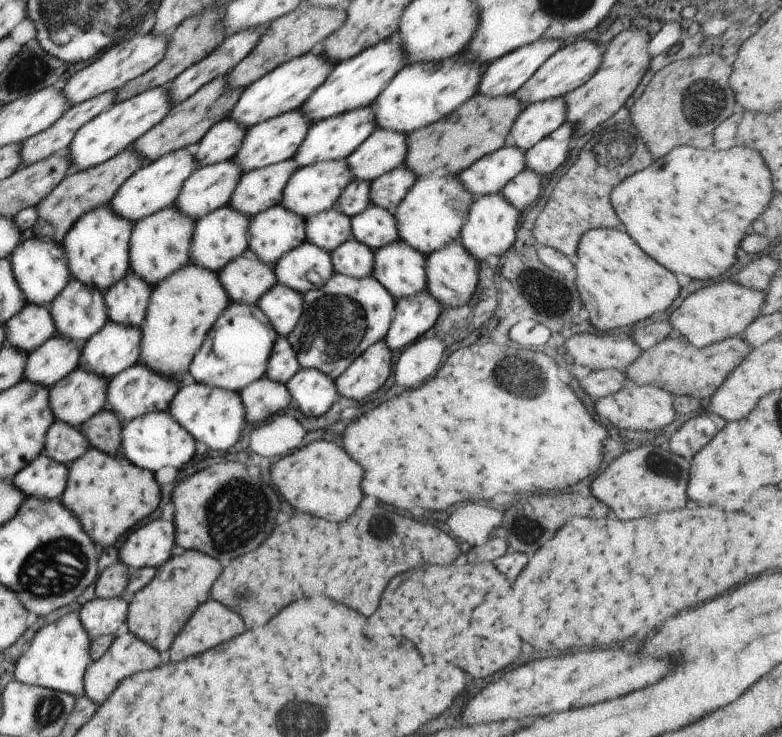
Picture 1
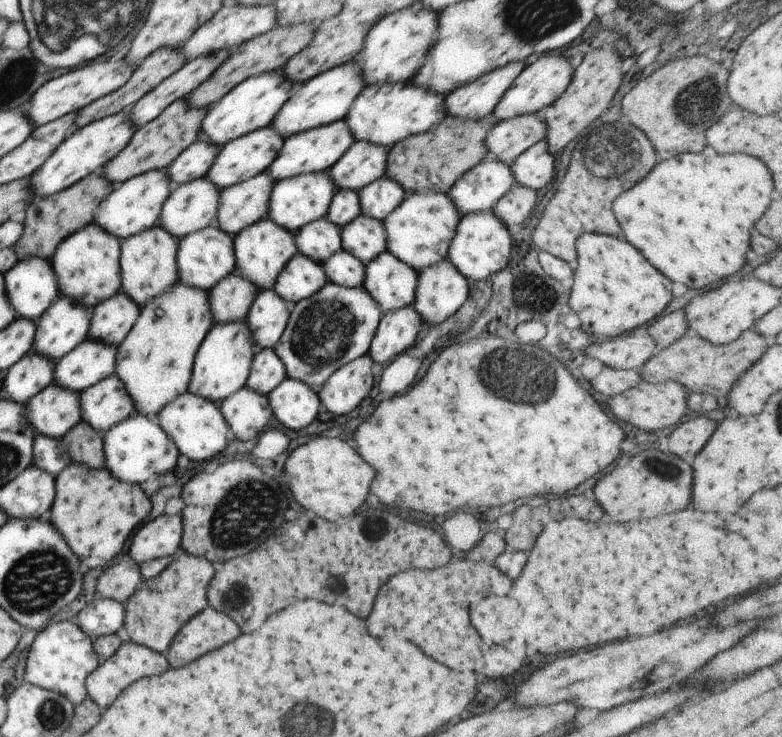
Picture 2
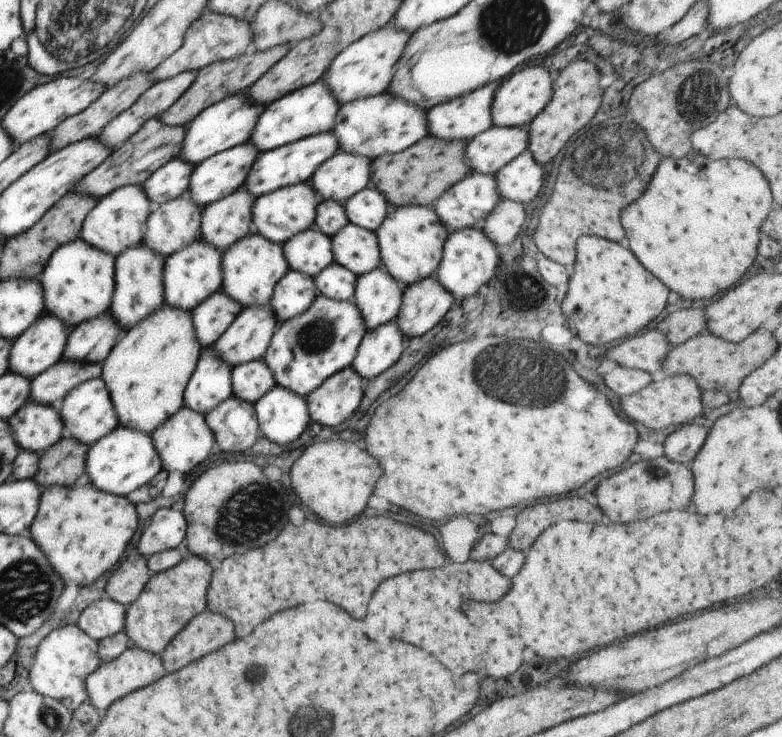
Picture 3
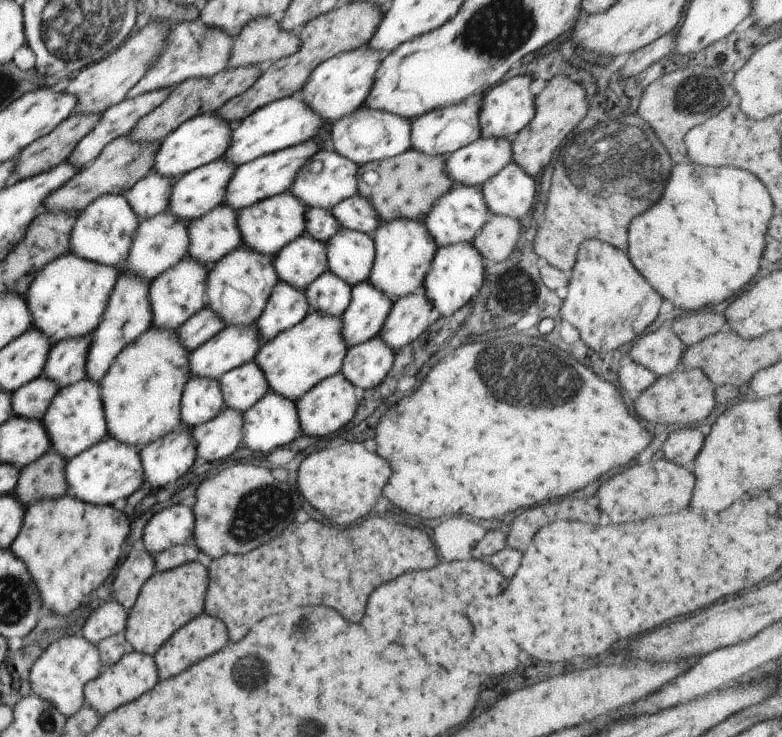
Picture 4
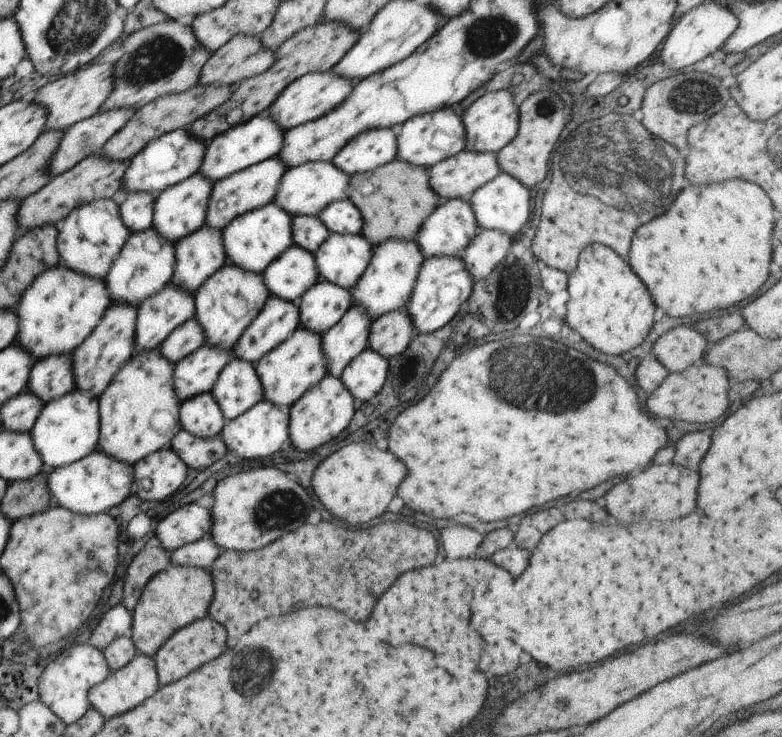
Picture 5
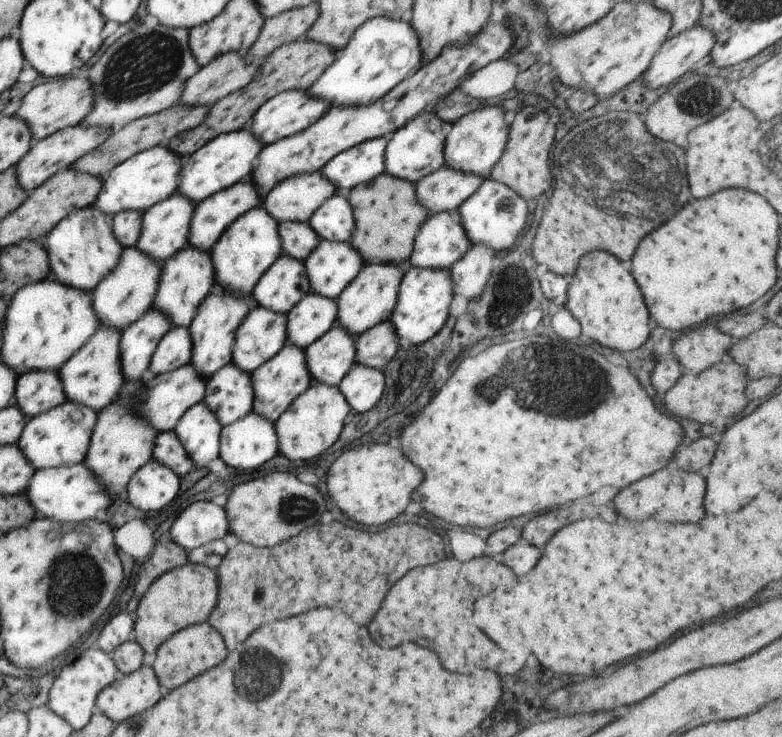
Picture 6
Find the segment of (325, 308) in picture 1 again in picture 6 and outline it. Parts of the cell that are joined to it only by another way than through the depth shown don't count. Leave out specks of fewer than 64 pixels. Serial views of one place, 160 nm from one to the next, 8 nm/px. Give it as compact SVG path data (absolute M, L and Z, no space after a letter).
M288 342L271 360L264 362L255 372L250 374L253 383L253 410L257 414L264 416L266 419L276 423L278 418L292 405L292 402L301 396L308 388L314 384L314 380L308 371L305 358L305 350Z

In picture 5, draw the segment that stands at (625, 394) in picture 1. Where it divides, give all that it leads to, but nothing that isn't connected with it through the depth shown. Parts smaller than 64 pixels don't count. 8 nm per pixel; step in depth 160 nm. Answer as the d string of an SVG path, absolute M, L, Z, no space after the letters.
M704 360L692 364L686 371L670 373L668 378L648 395L647 410L658 418L670 418L670 422L684 421L692 424L710 424L724 417L728 404L728 392L733 381L726 368L706 364Z

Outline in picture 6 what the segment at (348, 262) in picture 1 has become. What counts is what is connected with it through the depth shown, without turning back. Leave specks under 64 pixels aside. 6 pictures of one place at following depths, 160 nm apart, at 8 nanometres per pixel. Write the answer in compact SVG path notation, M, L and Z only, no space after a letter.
M306 294L286 315L288 342L304 350L310 347L335 326L338 310L336 300Z

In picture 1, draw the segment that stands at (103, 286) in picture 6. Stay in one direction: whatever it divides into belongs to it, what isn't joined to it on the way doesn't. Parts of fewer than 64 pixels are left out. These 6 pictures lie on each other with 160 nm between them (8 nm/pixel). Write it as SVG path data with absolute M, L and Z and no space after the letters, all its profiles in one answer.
M234 158L200 167L186 179L174 205L196 221L229 204L242 174Z

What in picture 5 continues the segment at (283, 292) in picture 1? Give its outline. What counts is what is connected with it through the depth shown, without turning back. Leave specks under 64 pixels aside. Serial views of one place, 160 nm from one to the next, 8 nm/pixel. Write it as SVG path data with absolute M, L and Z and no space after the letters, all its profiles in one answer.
M205 344L176 363L172 372L172 386L180 404L198 394L211 392L220 370L233 359L233 350Z

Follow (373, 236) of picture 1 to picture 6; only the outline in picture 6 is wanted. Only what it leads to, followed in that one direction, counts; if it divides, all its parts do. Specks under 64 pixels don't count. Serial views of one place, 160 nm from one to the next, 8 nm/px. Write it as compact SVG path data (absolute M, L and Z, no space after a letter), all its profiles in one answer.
M322 239L303 264L311 291L336 300L356 279L365 260L350 242Z

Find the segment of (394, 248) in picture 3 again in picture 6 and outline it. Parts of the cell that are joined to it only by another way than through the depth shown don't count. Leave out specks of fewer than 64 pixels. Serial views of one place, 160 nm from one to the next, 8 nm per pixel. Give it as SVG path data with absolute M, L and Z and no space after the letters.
M366 262L356 279L336 299L338 306L338 323L356 338L376 324L391 319L398 301L398 292L404 277L406 264Z

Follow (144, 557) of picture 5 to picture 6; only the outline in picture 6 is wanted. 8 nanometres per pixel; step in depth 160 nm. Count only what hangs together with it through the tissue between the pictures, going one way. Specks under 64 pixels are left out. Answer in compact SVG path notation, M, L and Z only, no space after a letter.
M156 541L152 554L138 570L138 582L136 582L135 594L128 602L128 612L132 614L136 612L136 606L141 602L143 595L162 574L187 563L189 563L187 552L178 544L173 541Z

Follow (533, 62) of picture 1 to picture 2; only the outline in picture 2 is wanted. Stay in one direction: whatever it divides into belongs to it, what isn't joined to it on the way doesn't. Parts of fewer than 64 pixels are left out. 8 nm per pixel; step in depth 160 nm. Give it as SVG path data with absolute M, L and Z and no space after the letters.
M524 59L503 64L454 89L445 98L447 116L478 120L489 115L526 66Z

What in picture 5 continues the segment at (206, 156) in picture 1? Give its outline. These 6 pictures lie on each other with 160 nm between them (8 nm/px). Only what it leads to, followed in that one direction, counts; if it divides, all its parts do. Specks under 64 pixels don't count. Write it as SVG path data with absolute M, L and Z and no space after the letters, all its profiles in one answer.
M132 192L119 206L120 218L131 234L146 232L152 227L155 200L148 192Z

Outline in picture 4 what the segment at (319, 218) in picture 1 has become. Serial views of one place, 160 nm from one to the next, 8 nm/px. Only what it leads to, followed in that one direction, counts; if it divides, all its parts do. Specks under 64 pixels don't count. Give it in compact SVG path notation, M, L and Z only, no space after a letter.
M303 234L278 252L273 266L280 282L305 292L314 280L328 271L326 246Z

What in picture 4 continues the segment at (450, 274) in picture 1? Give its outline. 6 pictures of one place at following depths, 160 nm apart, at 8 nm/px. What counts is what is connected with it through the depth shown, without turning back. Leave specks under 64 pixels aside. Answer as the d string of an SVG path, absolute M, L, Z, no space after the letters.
M419 290L393 302L378 336L396 352L420 338L434 320L432 304Z

